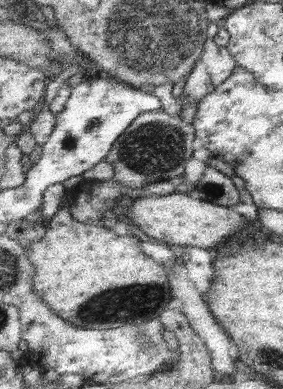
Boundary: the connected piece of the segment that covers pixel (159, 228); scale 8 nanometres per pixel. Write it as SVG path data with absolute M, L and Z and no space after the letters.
M176 192L172 195L141 196L133 200L130 208L124 212L130 225L134 224L158 243L163 243L173 249L180 247L200 247L208 249L220 245L230 235L236 235L243 227L248 225L246 217L233 208L216 205L211 201L194 199L186 192Z

